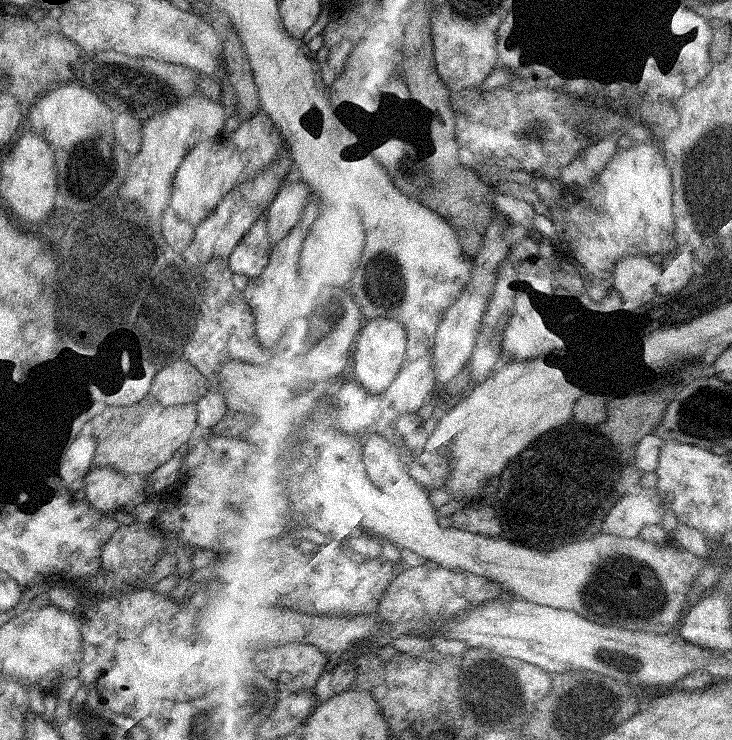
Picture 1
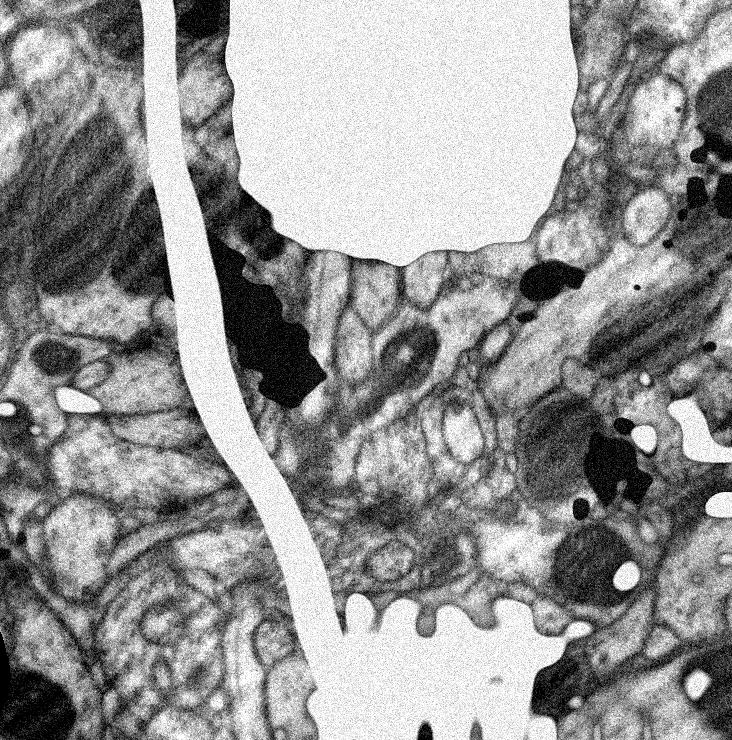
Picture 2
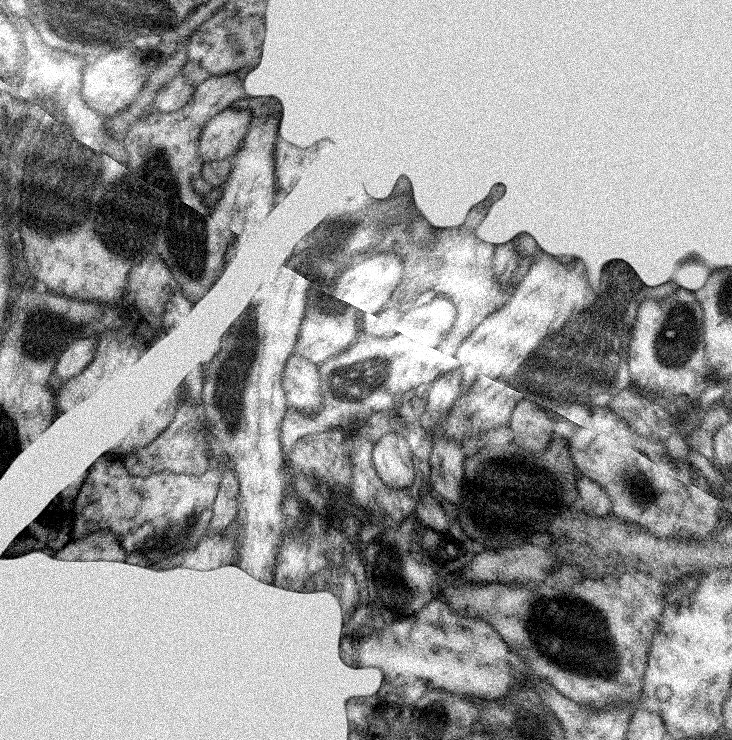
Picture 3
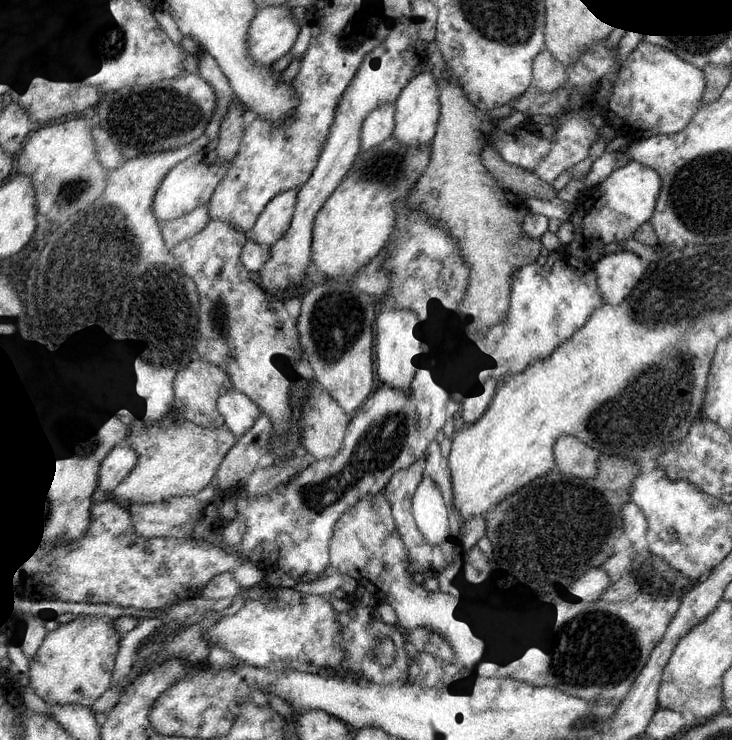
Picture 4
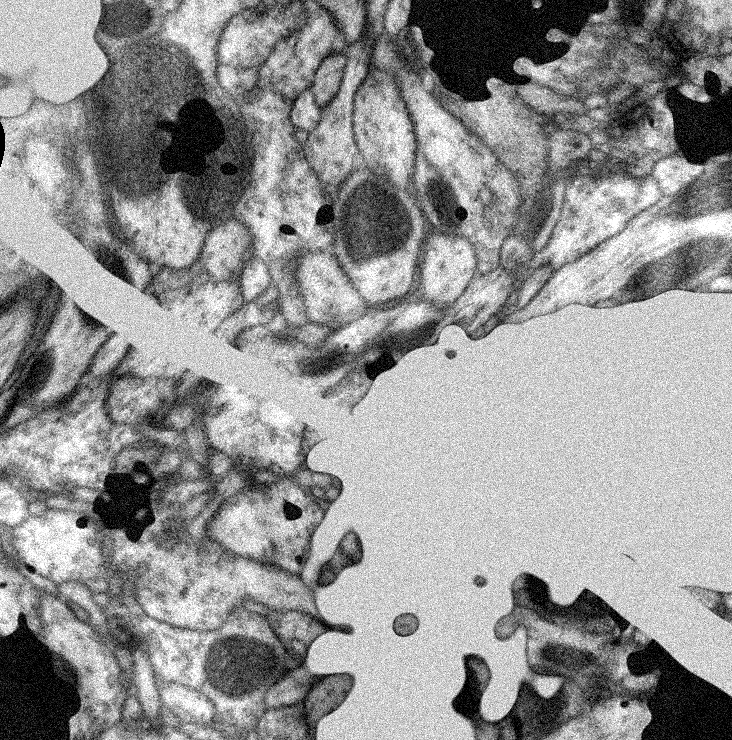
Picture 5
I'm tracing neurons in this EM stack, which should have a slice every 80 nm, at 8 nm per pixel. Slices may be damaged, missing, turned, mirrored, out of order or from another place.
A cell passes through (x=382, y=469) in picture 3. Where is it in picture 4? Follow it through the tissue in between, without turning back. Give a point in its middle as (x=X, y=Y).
(x=429, y=511)

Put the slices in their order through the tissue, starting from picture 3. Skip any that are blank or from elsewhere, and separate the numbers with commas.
3, 2, 4, 5, 1

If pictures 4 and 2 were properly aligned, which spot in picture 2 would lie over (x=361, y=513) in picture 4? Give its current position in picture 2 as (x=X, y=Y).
(x=392, y=430)

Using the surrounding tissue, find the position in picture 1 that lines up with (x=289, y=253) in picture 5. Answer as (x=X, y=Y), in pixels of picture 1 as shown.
(x=237, y=380)

